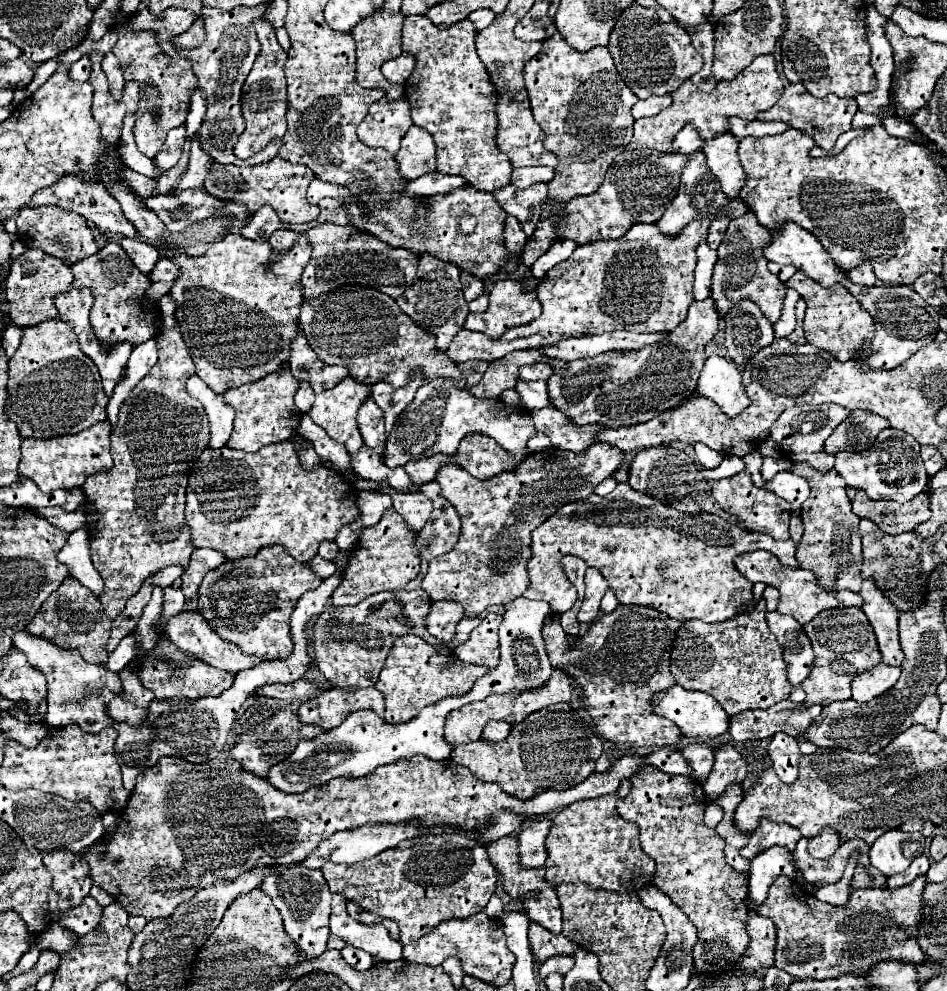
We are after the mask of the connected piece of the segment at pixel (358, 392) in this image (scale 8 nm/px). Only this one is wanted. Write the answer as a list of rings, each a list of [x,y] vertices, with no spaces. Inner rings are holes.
[[[345,377],[333,389],[327,389],[327,391],[319,393],[315,397],[313,407],[307,411],[307,415],[313,419],[313,423],[323,427],[333,441],[343,443],[351,455],[357,453],[363,445],[361,433],[357,429],[357,409],[359,409],[359,405],[363,405],[363,401],[369,399],[369,389],[371,389],[371,385],[361,385],[353,377]]]

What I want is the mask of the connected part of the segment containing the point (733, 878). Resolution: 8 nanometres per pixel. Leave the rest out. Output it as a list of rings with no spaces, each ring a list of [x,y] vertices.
[[[645,765],[629,781],[633,785],[631,793],[625,801],[617,803],[617,811],[627,821],[639,825],[641,847],[657,865],[653,885],[669,895],[697,927],[699,939],[693,947],[695,969],[703,973],[733,969],[749,941],[745,933],[747,877],[737,875],[725,863],[725,841],[703,823],[707,797],[701,785],[691,777],[661,773],[653,765]]]

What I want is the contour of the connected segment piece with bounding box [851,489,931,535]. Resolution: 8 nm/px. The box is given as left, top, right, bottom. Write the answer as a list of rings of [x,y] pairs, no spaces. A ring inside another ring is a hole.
[[[859,489],[851,505],[857,517],[875,521],[881,531],[891,535],[913,531],[919,523],[931,517],[927,493],[919,493],[917,497],[913,497],[913,501],[899,503],[899,501],[869,501],[869,497],[865,497],[865,493],[861,493]]]

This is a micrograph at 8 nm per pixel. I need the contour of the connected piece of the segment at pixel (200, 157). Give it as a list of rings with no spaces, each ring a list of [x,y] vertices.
[[[197,135],[191,137],[191,159],[189,159],[189,167],[185,171],[185,175],[181,177],[181,183],[177,185],[177,189],[171,191],[171,195],[187,191],[187,189],[203,189],[205,177],[209,173],[209,165],[213,163],[213,159],[209,157],[209,153],[205,153],[201,149],[201,141]]]

